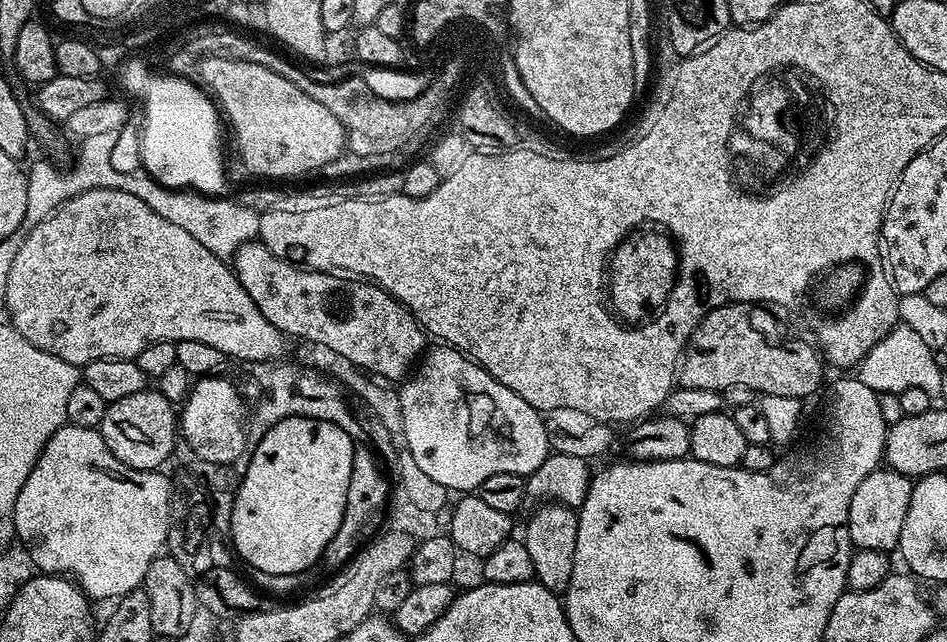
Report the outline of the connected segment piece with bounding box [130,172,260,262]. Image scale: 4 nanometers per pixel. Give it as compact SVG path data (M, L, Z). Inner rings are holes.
M137 172L130 184L130 194L141 198L156 214L174 222L174 226L182 226L186 234L190 234L197 242L202 242L210 254L225 262L235 257L236 251L243 244L251 244L260 235L260 212L247 208L236 200L220 200L216 194L201 194L195 190L167 189L156 184L145 172Z

